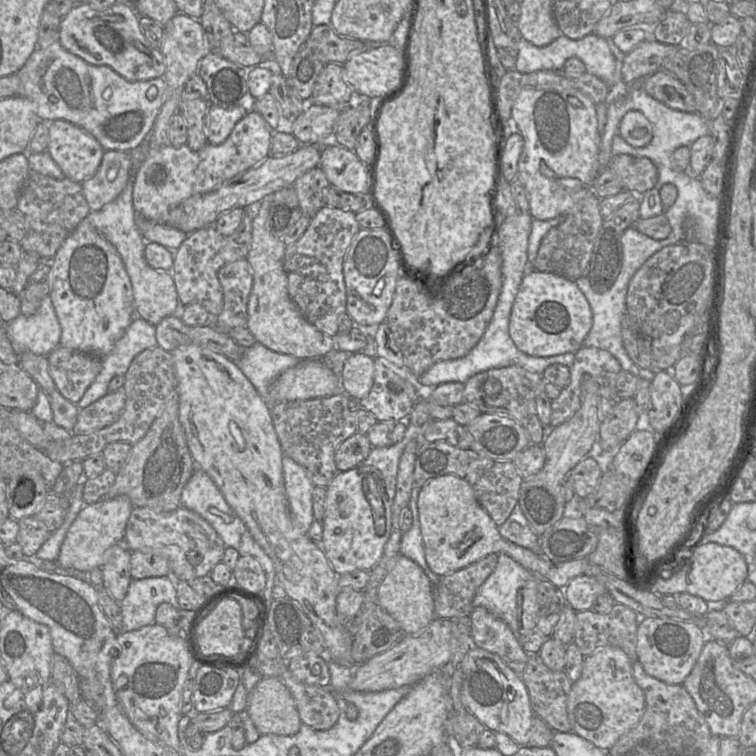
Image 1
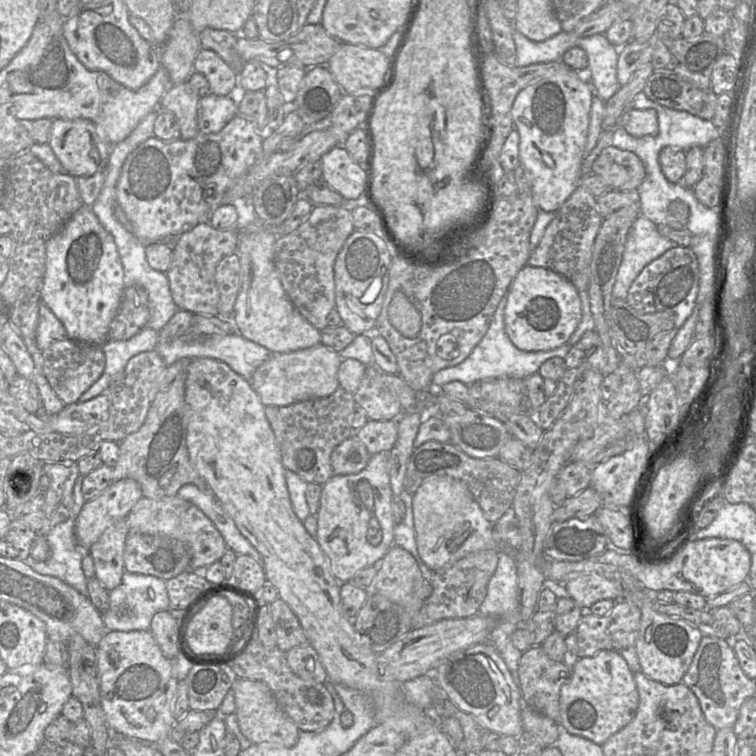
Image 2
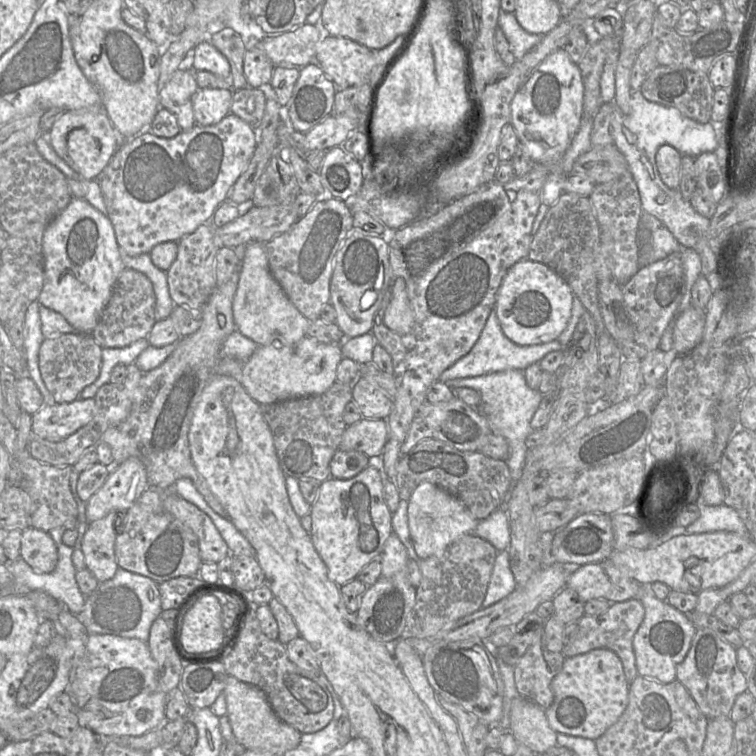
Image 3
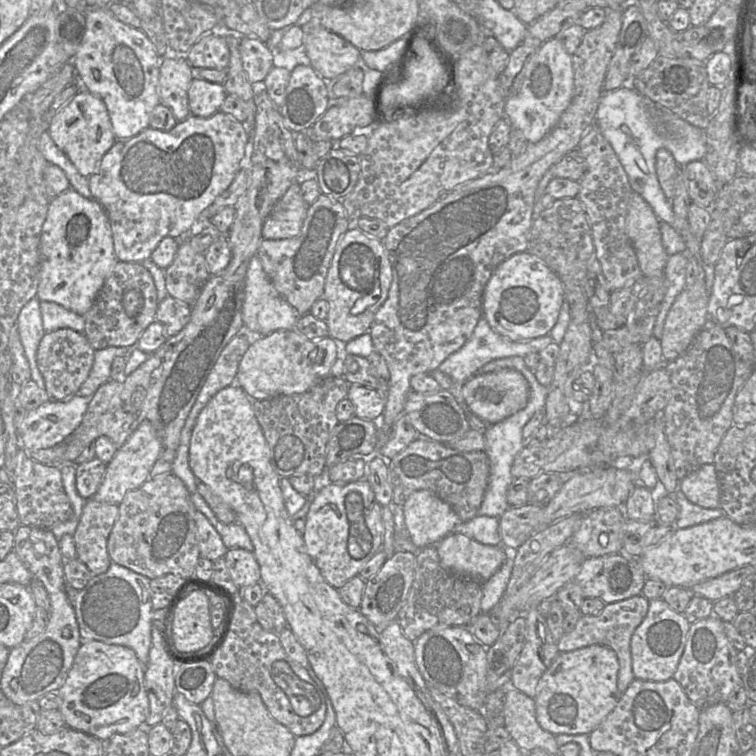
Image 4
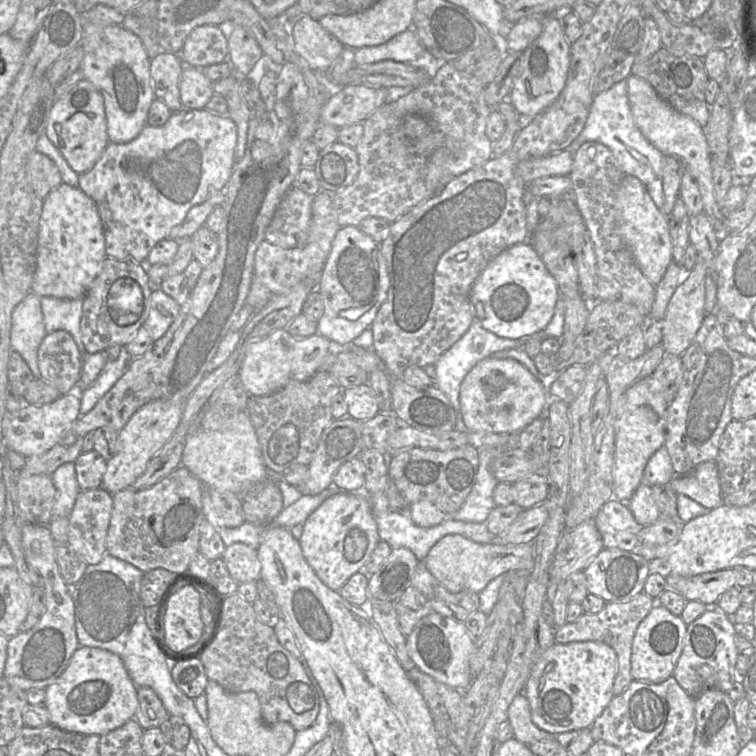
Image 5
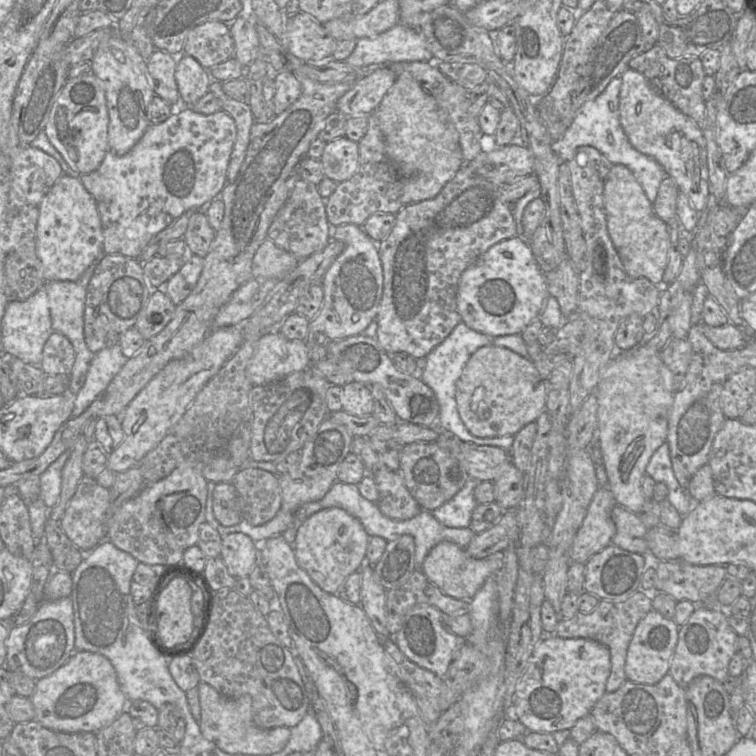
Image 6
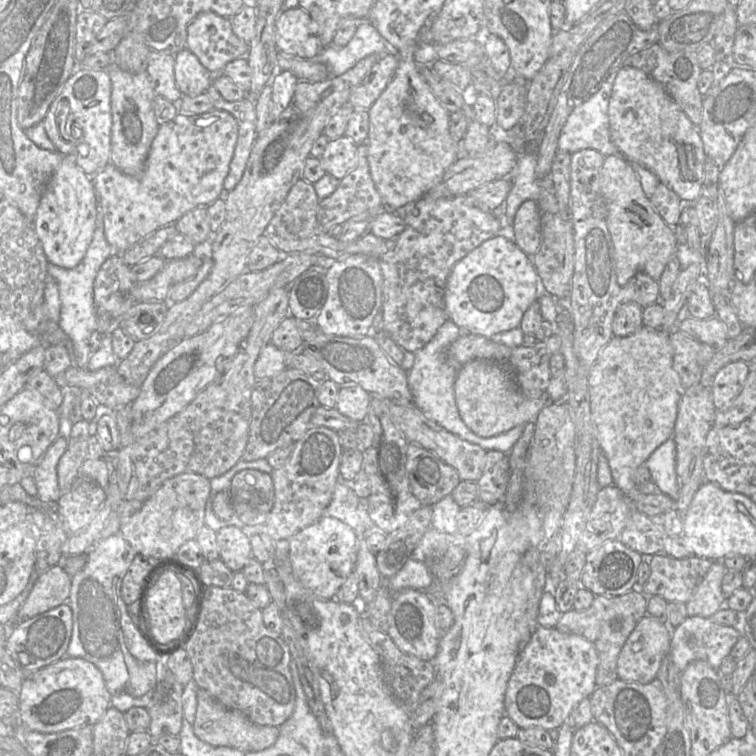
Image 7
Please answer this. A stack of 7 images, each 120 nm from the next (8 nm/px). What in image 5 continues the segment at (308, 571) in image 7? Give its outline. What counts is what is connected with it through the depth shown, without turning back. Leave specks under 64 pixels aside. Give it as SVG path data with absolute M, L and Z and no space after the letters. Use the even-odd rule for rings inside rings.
M338 491L312 512L303 523L299 543L307 563L330 589L339 591L367 563L380 541L373 507L363 492Z

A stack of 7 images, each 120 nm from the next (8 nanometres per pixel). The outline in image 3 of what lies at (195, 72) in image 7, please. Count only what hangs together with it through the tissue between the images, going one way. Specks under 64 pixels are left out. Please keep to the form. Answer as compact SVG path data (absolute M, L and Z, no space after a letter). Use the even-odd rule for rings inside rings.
M198 88L192 96L196 124L215 125L231 113L230 106L234 91L227 88Z

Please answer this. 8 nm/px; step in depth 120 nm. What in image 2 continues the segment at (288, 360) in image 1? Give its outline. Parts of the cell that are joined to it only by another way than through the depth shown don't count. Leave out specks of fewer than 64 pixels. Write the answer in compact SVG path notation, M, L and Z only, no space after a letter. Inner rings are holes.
M237 331L228 335L206 336L200 341L172 339L170 342L158 342L154 350L162 357L167 366L181 359L212 358L226 363L247 381L251 380L256 369L272 354L265 347L246 339Z

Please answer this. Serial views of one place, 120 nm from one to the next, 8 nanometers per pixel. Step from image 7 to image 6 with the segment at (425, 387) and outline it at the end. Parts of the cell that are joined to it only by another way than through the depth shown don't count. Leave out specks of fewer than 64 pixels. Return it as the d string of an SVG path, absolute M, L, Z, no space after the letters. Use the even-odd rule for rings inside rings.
M460 322L455 326L452 332L425 357L426 366L421 372L420 379L432 388L437 397L440 406L438 419L440 429L446 429L454 433L465 442L472 442L477 445L497 446L506 451L510 451L513 446L514 436L505 435L485 438L474 436L462 422L456 404L456 382L461 376L466 363L475 351L492 343L492 337L473 330L465 323Z

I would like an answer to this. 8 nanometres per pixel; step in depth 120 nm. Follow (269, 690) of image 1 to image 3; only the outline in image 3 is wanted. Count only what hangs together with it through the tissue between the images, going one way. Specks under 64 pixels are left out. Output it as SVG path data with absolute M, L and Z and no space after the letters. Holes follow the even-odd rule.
M228 676L223 693L233 734L247 750L282 755L299 745L302 733L278 718L260 688Z

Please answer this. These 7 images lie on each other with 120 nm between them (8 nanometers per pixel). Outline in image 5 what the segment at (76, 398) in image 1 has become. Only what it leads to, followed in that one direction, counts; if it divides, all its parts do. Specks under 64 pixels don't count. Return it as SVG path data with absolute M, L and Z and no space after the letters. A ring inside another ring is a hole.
M65 330L47 333L38 348L37 361L41 379L58 389L61 395L76 391L75 387L80 379L83 359L70 333Z

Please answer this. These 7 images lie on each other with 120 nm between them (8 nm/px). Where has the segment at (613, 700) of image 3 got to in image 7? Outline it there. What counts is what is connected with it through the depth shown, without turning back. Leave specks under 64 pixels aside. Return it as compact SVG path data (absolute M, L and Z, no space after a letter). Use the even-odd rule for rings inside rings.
M537 626L530 641L521 650L516 667L508 681L505 695L505 713L519 728L540 727L547 731L559 728L575 706L584 698L590 697L596 685L596 672L599 656L595 646L576 634L567 634L556 627Z

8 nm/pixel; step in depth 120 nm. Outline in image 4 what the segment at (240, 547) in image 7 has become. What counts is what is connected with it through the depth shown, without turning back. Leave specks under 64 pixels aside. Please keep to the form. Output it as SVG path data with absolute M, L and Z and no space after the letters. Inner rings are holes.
M229 549L224 559L233 583L239 588L261 583L260 567L253 552Z

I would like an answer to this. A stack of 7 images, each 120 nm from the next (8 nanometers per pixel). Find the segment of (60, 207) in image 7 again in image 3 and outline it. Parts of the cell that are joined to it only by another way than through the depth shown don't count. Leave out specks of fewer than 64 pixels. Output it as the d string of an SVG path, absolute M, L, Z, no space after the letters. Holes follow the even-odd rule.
M83 198L71 200L69 205L45 229L43 236L45 280L37 302L64 316L79 333L89 333L97 325L113 287L124 269L120 249L112 223Z

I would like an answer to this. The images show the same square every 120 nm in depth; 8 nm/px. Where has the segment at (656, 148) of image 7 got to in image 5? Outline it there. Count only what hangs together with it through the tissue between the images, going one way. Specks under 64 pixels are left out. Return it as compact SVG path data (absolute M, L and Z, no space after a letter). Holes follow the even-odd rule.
M631 74L627 78L627 90L635 125L661 153L676 157L682 162L683 169L688 171L698 185L703 203L703 213L711 222L713 229L719 231L717 240L722 241L729 235L729 232L724 225L724 215L715 201L711 160L703 129L693 119L679 113L662 99L646 80Z

